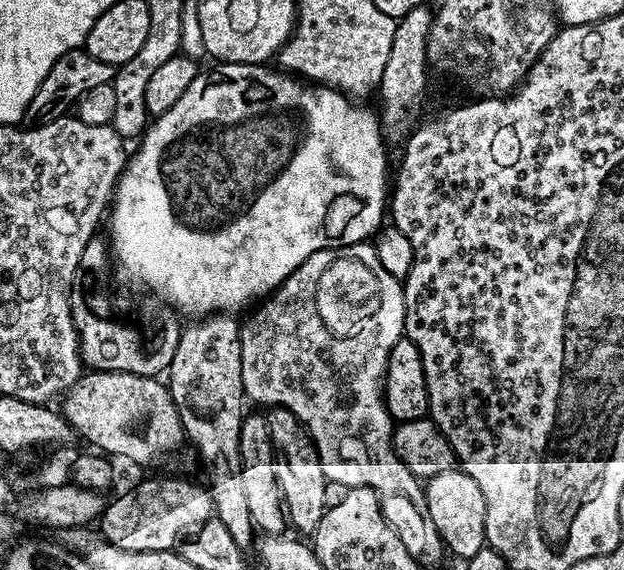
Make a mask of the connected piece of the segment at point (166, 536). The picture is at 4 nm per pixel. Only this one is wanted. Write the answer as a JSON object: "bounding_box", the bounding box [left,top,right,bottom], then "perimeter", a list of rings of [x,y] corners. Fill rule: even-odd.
{"bounding_box":[98,477,213,551],"perimeter":[[[152,477],[105,504],[104,512],[98,518],[99,532],[114,547],[122,547],[122,551],[175,550],[183,538],[213,516],[211,492],[200,485],[184,477]]]}

